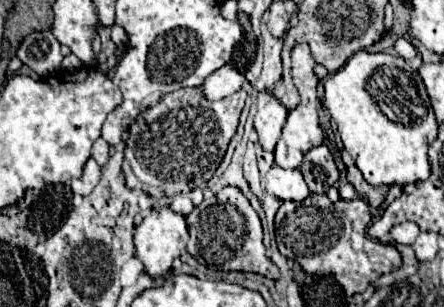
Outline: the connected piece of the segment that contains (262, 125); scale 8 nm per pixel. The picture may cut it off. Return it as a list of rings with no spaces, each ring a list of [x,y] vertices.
[[[259,92],[257,96],[257,114],[255,114],[255,130],[259,136],[259,144],[263,150],[273,152],[275,144],[281,136],[281,128],[287,120],[287,108],[273,96],[273,92]]]

